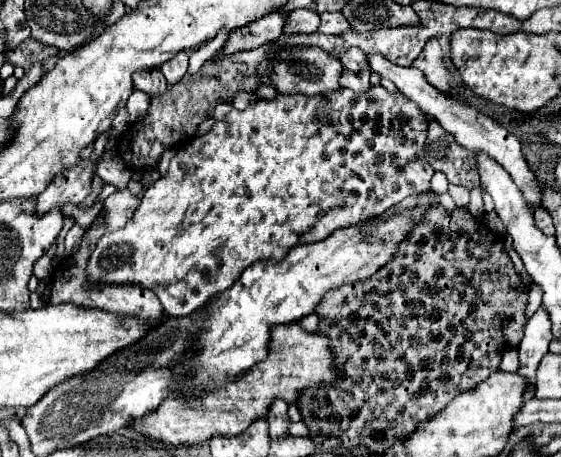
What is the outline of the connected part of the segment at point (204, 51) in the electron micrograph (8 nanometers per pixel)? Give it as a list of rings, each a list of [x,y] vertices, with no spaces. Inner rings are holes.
[[[221,30],[221,34],[217,34],[213,40],[209,40],[207,43],[200,44],[195,48],[190,49],[192,51],[189,56],[189,66],[187,73],[197,73],[205,63],[205,60],[211,60],[211,58],[215,56],[216,52],[221,49],[223,42],[229,38],[229,34],[231,34],[231,32],[227,32],[227,30]]]

